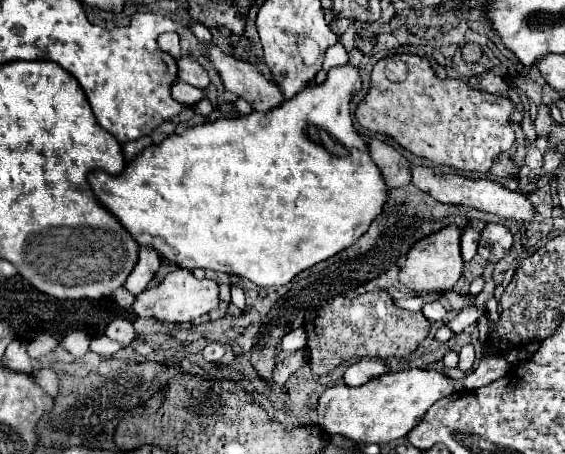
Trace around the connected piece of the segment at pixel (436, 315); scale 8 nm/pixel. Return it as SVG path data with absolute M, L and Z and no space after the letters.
M433 301L433 303L423 305L421 311L423 311L423 315L425 315L429 321L441 321L441 319L445 319L445 315L447 315L445 307L443 307L439 301Z

